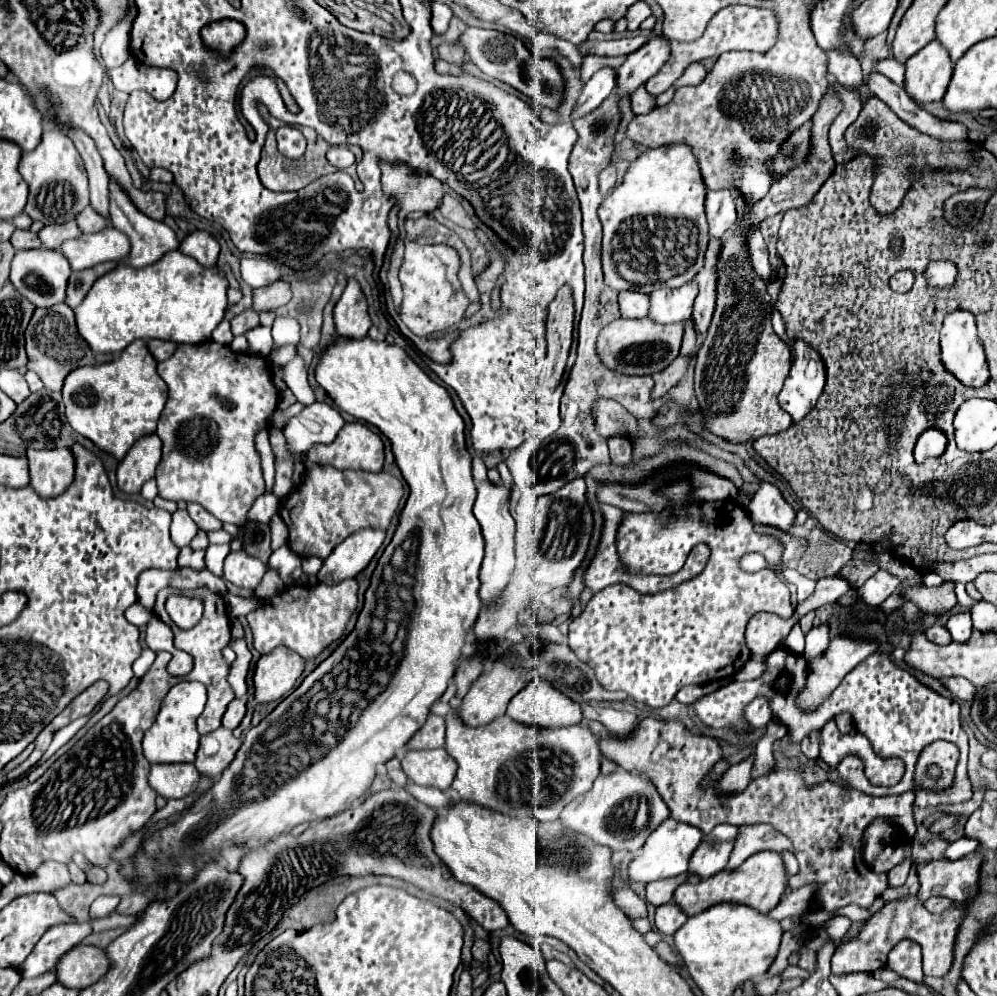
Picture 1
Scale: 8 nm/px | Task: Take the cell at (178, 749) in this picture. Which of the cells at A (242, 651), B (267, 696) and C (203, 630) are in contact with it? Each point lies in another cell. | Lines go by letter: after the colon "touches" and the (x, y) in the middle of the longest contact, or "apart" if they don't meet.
A: apart
B: apart
C: touches (205, 702)

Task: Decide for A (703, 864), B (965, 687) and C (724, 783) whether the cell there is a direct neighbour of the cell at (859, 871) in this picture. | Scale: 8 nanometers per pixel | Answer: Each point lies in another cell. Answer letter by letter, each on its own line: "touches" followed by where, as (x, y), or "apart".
A: touches (719, 824)
B: apart
C: touches (731, 794)

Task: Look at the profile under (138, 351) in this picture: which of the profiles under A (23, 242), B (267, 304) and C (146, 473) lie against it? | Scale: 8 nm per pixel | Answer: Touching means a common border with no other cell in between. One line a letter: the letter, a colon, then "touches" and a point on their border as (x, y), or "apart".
A: apart
B: apart
C: touches (133, 444)

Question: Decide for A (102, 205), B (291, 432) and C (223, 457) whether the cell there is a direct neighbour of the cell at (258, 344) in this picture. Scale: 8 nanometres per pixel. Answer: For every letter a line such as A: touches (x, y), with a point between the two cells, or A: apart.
A: apart
B: apart
C: touches (257, 355)

